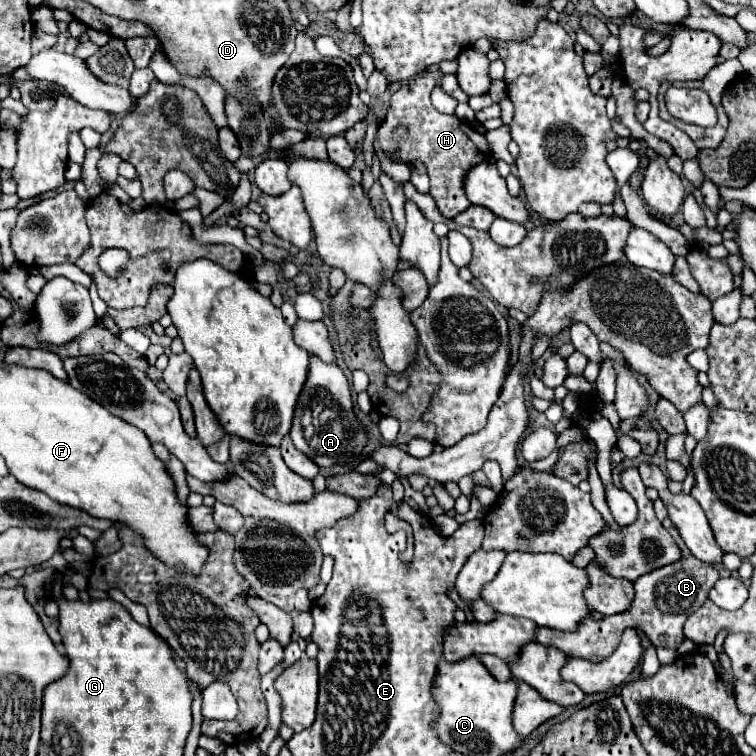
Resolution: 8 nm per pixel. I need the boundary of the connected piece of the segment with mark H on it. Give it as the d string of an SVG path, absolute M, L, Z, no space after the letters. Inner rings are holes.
M415 76L409 82L405 82L397 92L393 92L389 100L389 110L385 120L379 126L377 142L381 150L385 150L395 162L423 162L429 178L431 178L431 196L437 202L439 212L445 218L455 218L459 212L467 210L471 202L465 196L465 176L467 172L481 164L485 158L491 156L489 142L485 136L481 136L473 126L467 126L463 120L459 120L455 114L441 114L431 104L431 90L435 86L435 80L431 76ZM397 124L409 126L409 136L401 142L391 140L391 132Z

